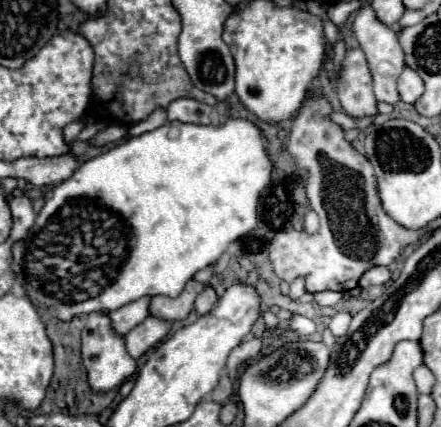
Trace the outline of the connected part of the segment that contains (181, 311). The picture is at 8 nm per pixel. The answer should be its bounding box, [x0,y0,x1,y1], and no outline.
[151,281,193,321]

